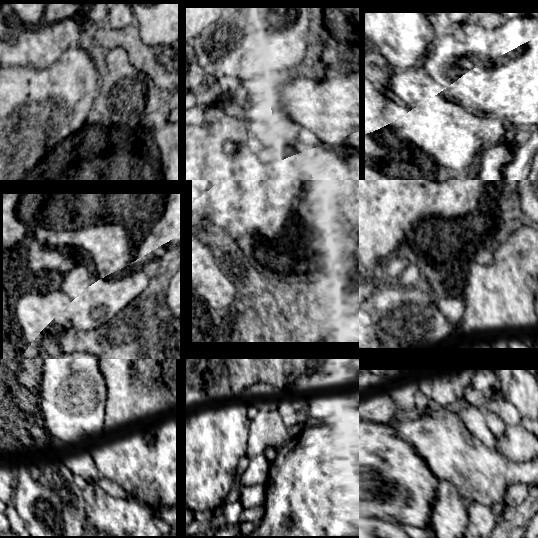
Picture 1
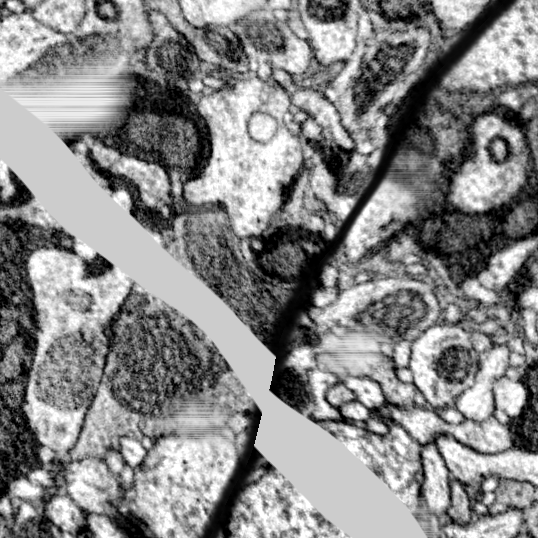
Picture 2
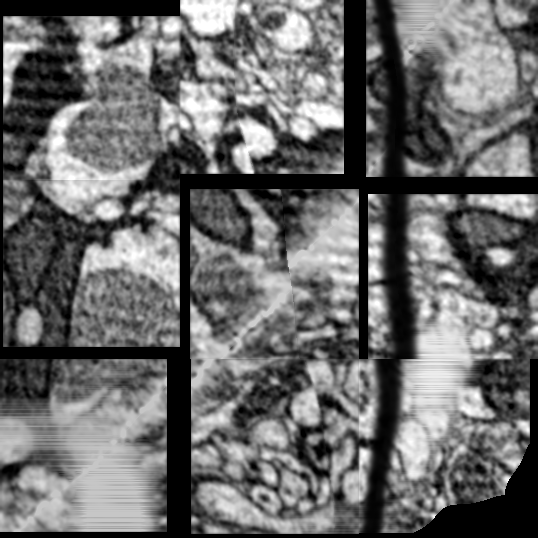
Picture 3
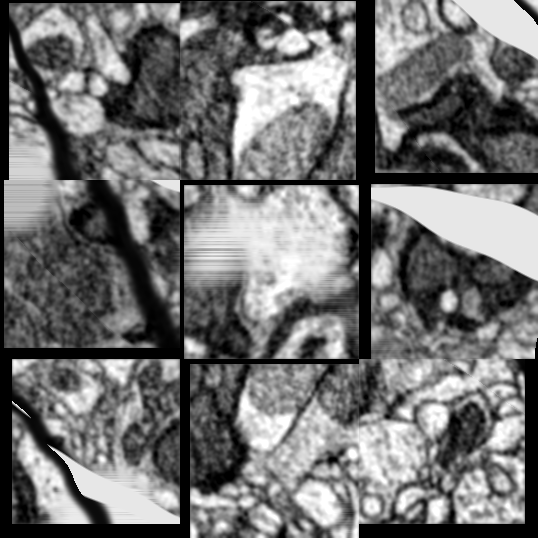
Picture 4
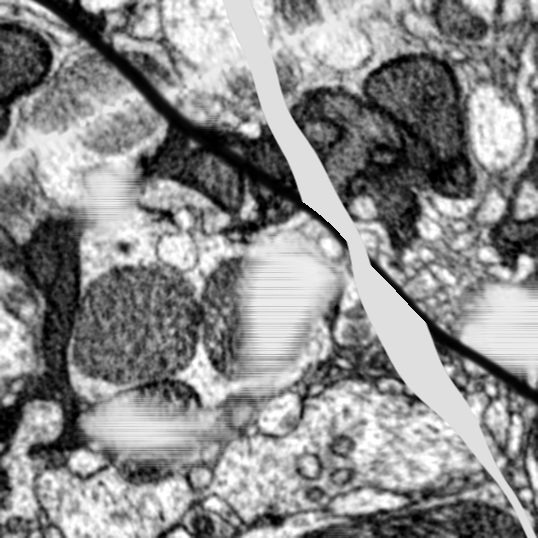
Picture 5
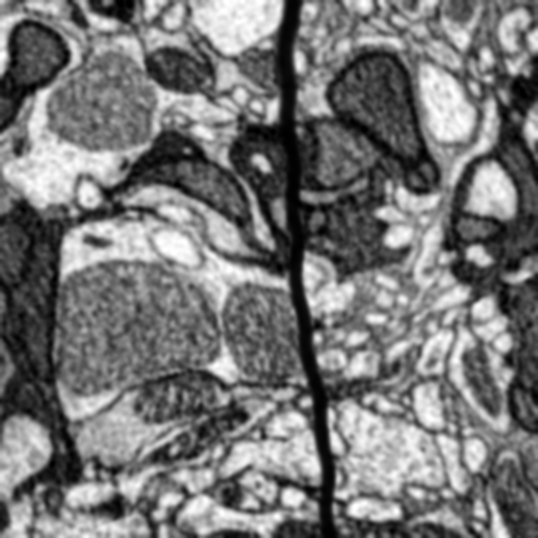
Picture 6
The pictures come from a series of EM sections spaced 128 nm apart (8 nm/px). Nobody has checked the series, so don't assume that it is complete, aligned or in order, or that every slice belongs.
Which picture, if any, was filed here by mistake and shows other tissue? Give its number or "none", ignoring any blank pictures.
none

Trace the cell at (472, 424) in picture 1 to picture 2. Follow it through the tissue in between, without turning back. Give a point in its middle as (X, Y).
(451, 415)

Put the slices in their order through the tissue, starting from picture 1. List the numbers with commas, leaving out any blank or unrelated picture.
1, 2, 4, 3, 6, 5

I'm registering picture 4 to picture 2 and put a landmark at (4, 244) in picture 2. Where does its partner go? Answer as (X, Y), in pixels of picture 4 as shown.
(190, 69)

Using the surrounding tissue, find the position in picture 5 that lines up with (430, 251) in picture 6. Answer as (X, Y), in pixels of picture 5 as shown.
(468, 249)

